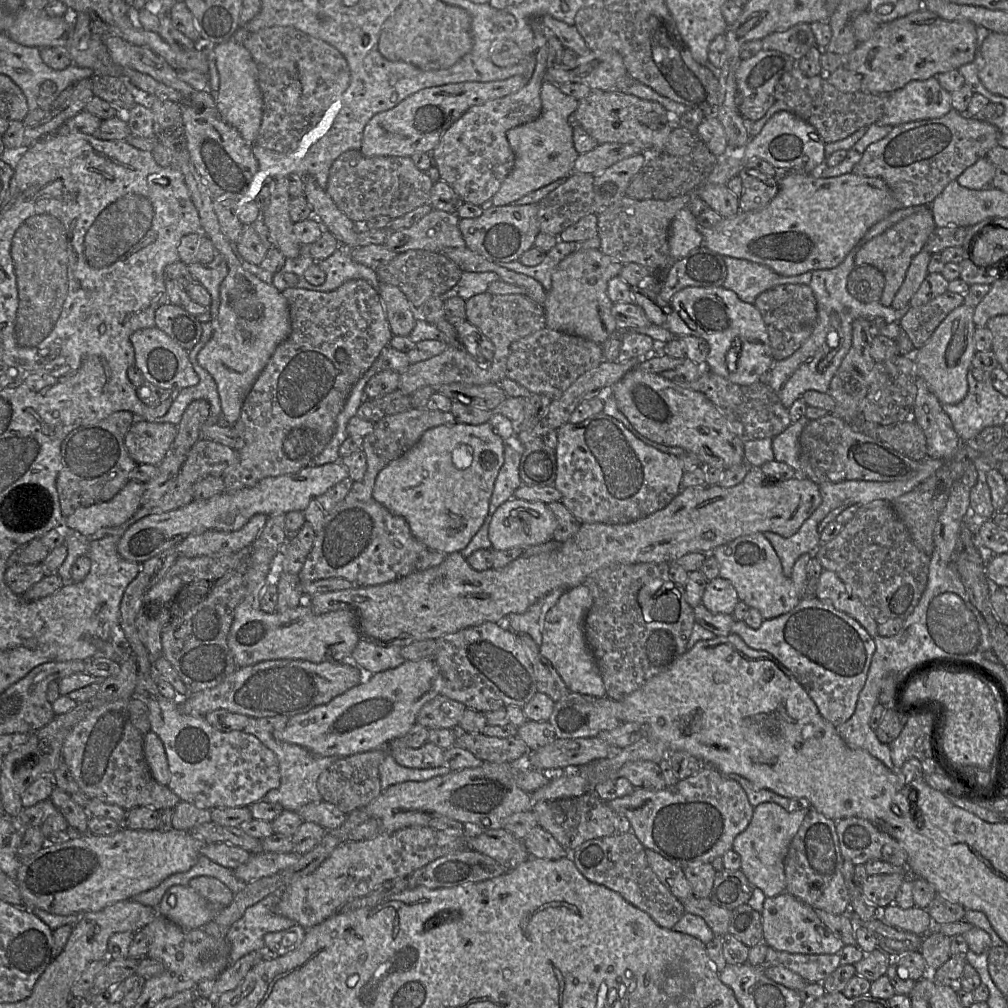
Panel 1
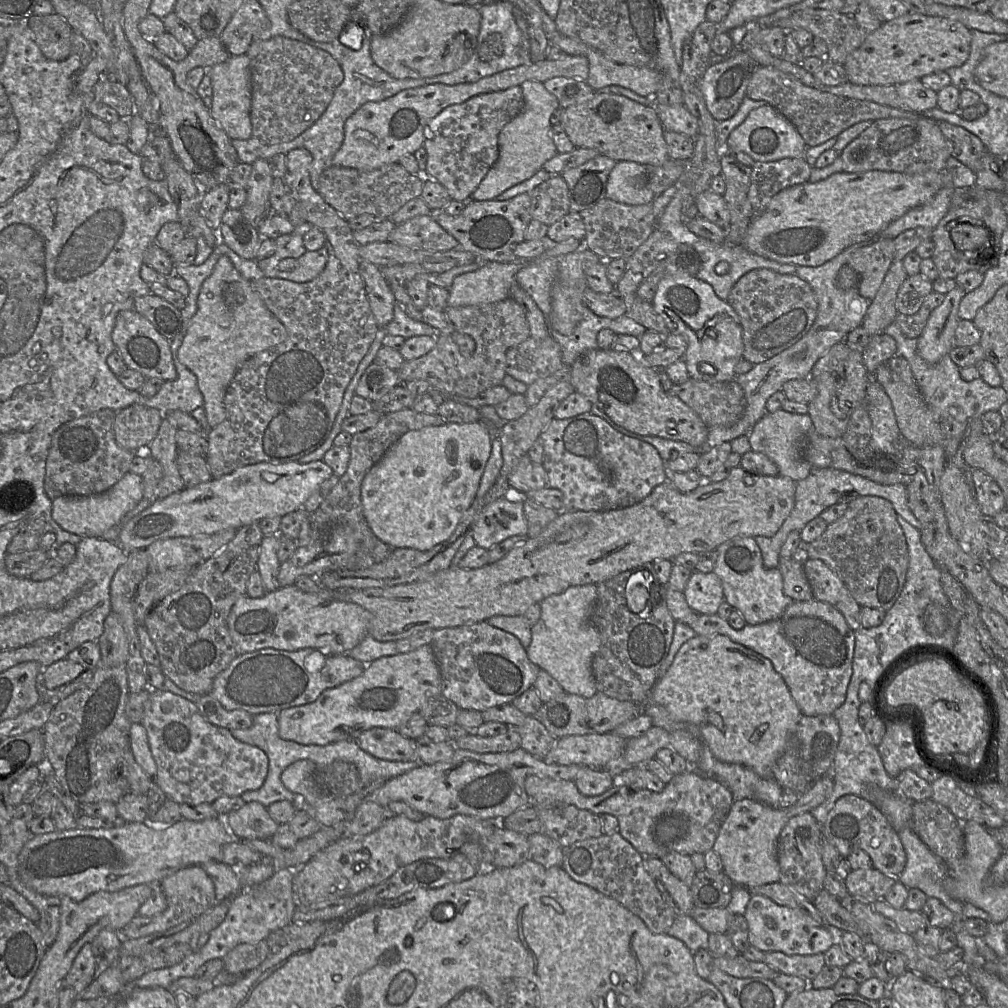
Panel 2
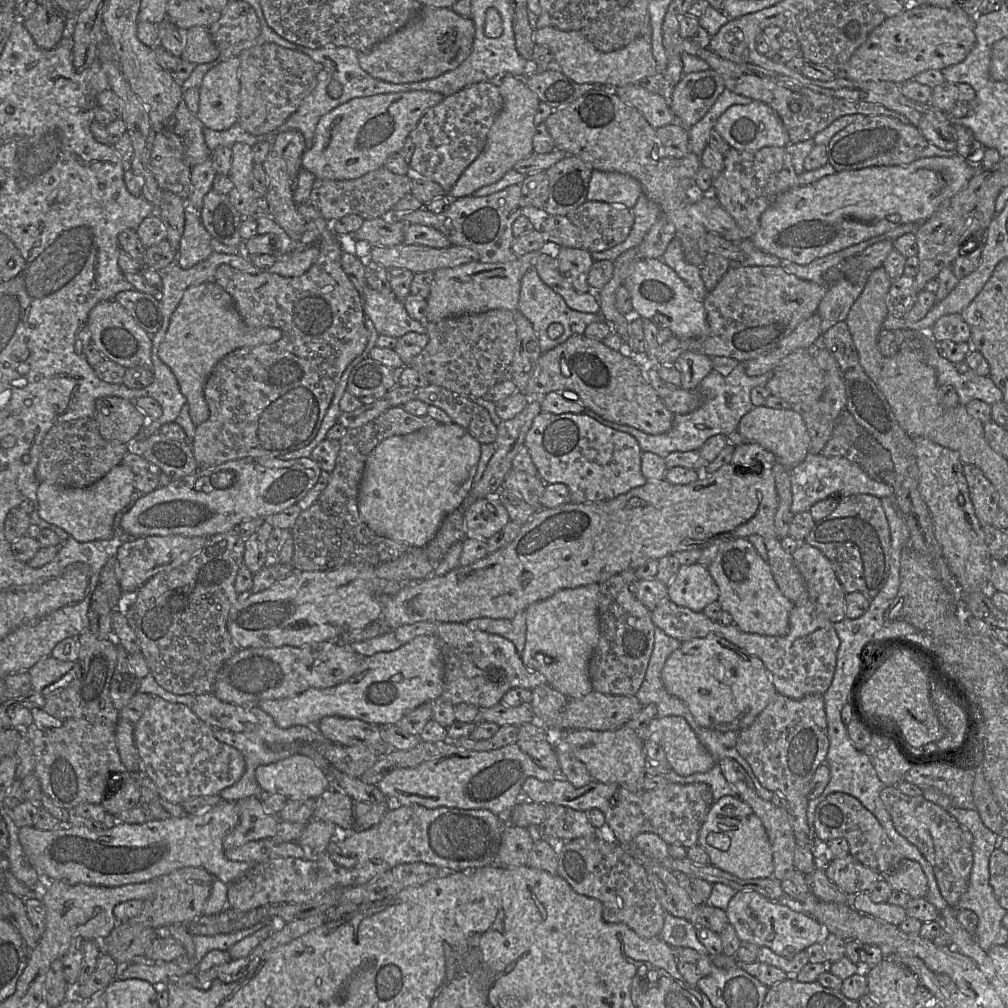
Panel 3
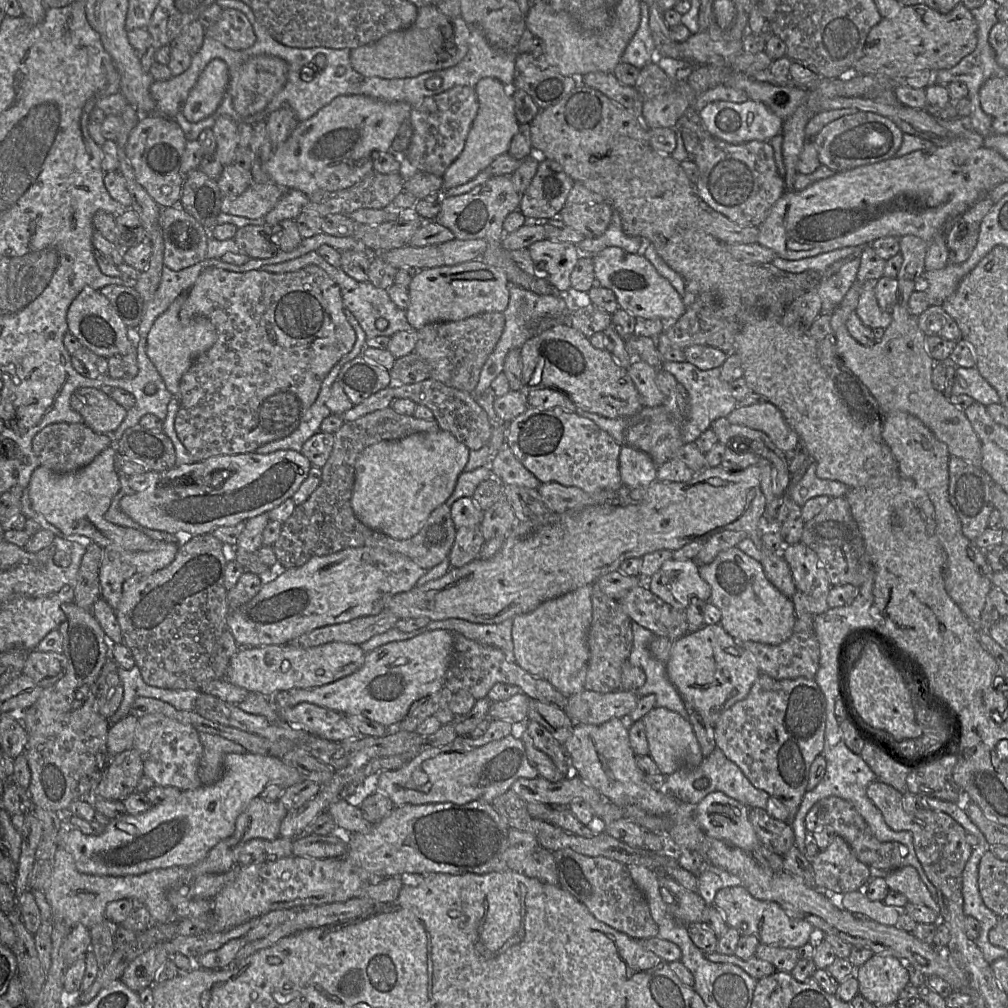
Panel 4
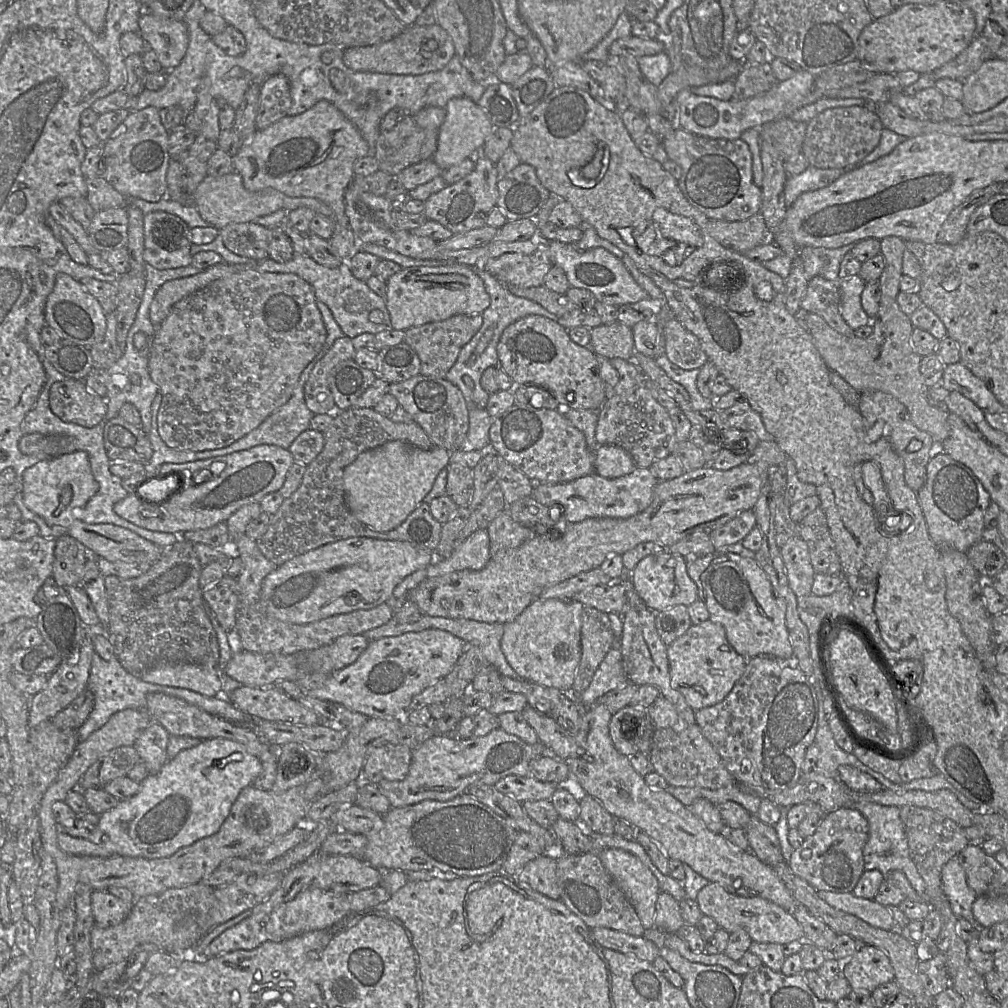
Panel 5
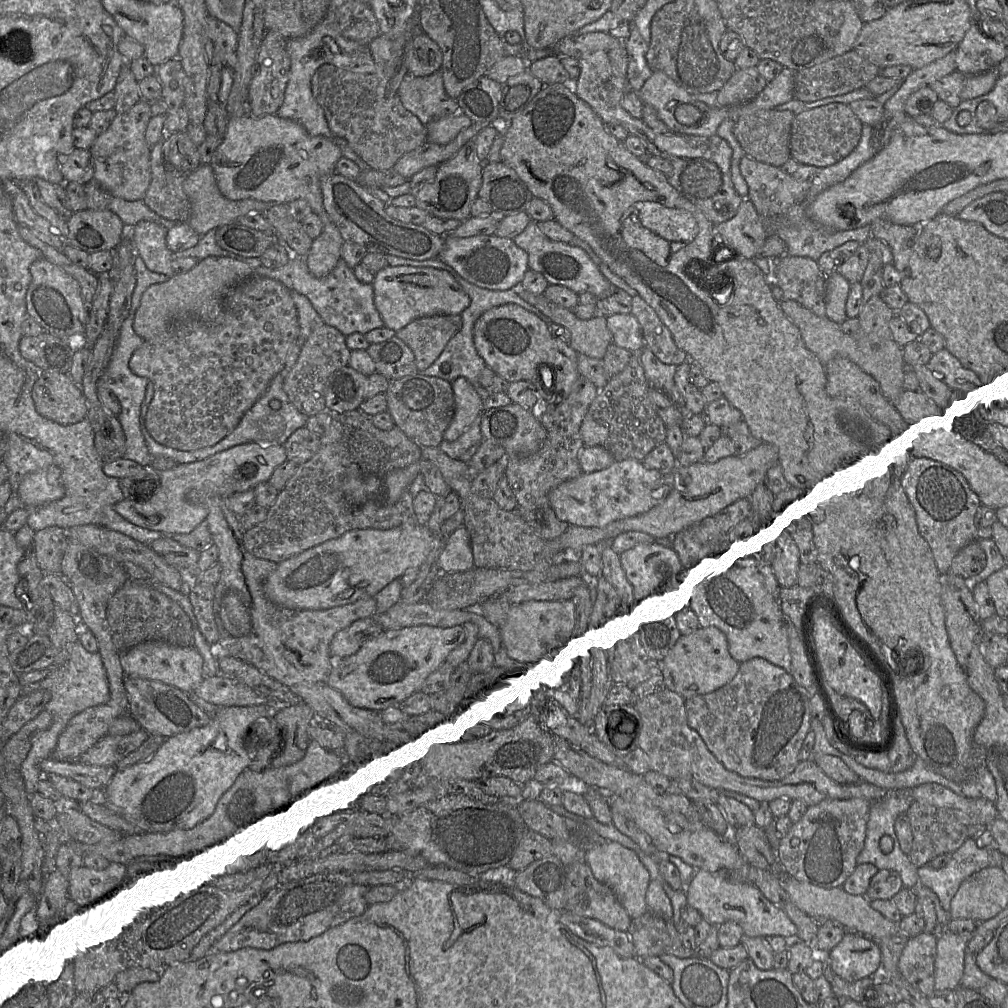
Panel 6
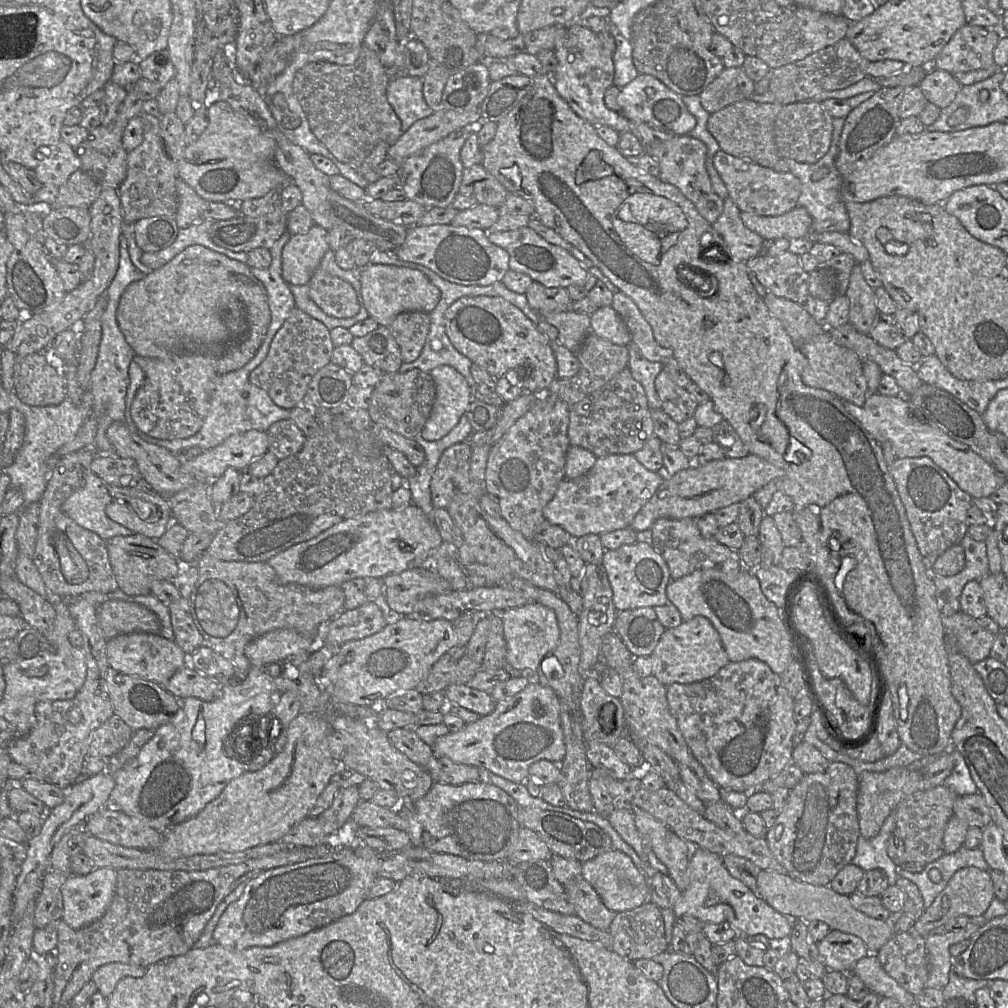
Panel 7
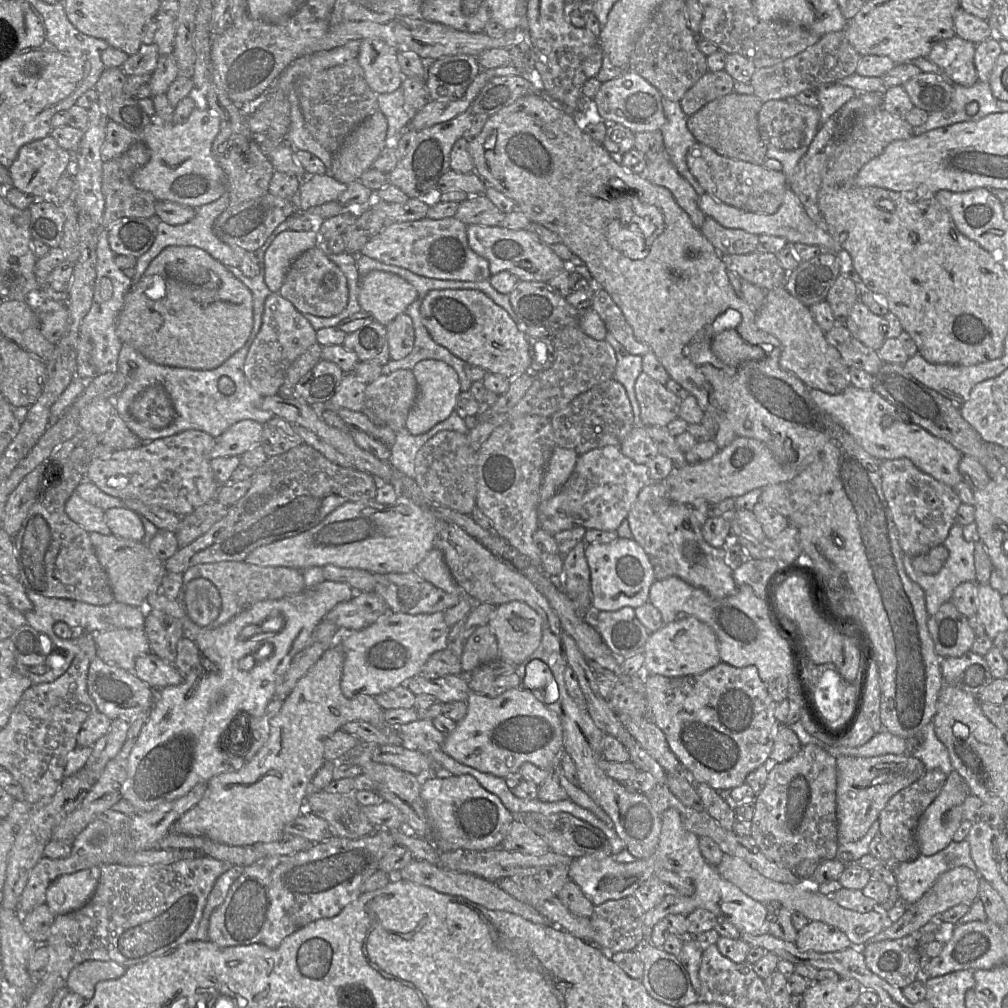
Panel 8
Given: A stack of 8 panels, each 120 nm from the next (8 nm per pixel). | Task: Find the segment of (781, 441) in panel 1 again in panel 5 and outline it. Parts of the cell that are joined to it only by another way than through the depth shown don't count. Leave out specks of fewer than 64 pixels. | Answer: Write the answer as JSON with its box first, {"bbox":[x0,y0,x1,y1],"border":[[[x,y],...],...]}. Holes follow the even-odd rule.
{"bbox":[718,402,774,441],"border":[[[747,402],[737,403],[730,408],[718,410],[721,420],[727,426],[739,430],[754,432],[760,440],[774,441],[765,428],[762,418]]]}

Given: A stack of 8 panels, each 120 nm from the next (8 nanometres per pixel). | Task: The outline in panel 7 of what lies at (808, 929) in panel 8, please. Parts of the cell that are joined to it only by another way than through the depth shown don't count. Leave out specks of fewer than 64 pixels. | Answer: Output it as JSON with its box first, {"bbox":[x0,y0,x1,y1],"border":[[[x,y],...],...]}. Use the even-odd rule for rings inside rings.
{"bbox":[817,929,870,974],"border":[[[831,929],[827,936],[817,943],[819,954],[828,969],[850,974],[854,965],[870,952],[859,937]]]}

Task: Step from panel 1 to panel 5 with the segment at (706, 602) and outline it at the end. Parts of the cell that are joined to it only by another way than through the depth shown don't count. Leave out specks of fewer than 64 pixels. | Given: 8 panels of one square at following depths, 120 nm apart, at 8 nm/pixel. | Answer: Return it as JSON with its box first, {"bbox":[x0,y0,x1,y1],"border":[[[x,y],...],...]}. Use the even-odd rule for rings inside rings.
{"bbox":[630,548,699,611],"border":[[[664,548],[640,560],[630,572],[630,581],[639,597],[653,611],[663,611],[678,604],[689,606],[699,596],[697,585],[687,573],[687,563],[688,559],[684,556]]]}

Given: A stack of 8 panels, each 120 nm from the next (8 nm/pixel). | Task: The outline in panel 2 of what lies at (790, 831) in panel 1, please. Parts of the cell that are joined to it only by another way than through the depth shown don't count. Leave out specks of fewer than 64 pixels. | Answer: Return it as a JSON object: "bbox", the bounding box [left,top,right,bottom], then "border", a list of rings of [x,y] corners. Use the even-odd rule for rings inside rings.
{"bbox":[712,771,832,888],"border":[[[830,771],[829,775],[823,775],[811,783],[789,808],[780,809],[751,799],[734,801],[712,848],[721,858],[723,872],[736,886],[747,888],[779,882],[777,847],[782,829],[792,817],[811,812],[819,806],[830,796],[832,790]]]}

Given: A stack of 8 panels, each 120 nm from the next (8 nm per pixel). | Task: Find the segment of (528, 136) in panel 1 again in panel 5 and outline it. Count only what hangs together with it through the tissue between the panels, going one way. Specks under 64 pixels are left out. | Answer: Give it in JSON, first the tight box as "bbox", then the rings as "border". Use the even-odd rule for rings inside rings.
{"bbox":[433,98,494,170],"border":[[[468,98],[449,100],[445,110],[446,116],[438,130],[437,149],[433,155],[433,160],[441,170],[476,157],[481,152],[485,139],[494,130],[484,111]]]}

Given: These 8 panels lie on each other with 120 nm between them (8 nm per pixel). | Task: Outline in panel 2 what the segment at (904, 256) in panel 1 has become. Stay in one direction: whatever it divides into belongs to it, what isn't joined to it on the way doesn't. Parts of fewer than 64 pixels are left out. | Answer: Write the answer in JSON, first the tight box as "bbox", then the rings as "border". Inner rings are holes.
{"bbox":[846,238,895,301],"border":[[[887,238],[858,249],[849,257],[846,265],[859,276],[859,294],[871,301],[894,261],[895,243],[893,239]]]}

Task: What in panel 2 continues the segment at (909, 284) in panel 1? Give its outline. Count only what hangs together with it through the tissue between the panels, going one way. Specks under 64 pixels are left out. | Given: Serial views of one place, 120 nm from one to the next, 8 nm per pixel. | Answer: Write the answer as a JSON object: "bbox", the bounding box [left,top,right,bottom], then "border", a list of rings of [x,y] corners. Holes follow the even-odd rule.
{"bbox":[863,260,908,337],"border":[[[895,260],[875,297],[871,300],[868,310],[863,318],[863,327],[872,337],[883,333],[885,328],[895,322],[899,314],[896,309],[896,298],[901,284],[908,278],[902,261]]]}

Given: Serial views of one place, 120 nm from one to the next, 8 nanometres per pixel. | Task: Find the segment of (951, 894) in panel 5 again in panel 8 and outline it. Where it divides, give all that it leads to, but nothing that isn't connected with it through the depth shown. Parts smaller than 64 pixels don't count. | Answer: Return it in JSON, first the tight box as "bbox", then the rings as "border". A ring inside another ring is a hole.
{"bbox":[894,840,983,905],"border":[[[967,840],[952,841],[945,849],[931,856],[920,855],[915,861],[894,867],[900,902],[912,905],[920,900],[940,876],[957,867],[968,867],[978,878],[983,878],[975,865]]]}

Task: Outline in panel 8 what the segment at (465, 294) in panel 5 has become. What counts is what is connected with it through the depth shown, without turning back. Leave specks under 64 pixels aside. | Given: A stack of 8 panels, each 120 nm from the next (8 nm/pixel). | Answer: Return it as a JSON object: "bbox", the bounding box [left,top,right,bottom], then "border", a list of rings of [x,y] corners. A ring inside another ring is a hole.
{"bbox":[360,270,418,327],"border":[[[373,270],[360,278],[361,309],[385,327],[418,298],[416,288],[396,274]]]}

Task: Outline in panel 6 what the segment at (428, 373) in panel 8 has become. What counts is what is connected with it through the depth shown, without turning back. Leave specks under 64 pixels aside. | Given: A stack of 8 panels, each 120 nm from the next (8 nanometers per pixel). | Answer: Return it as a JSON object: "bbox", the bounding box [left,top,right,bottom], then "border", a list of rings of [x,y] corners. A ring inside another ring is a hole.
{"bbox":[444,378,484,441],"border":[[[465,378],[455,379],[451,386],[455,399],[455,414],[444,432],[444,441],[457,440],[484,410],[483,401]]]}

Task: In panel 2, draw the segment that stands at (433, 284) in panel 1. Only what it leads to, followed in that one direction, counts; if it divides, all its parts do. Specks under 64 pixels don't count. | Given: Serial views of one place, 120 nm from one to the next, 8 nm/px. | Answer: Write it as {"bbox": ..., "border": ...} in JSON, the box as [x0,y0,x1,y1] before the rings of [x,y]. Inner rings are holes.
{"bbox":[379,263,438,321],"border":[[[414,263],[379,268],[394,294],[396,305],[413,320],[422,321],[421,309],[414,306],[406,292],[406,285],[414,278],[428,281],[429,277],[434,277],[434,275],[438,274],[429,274],[421,265]]]}

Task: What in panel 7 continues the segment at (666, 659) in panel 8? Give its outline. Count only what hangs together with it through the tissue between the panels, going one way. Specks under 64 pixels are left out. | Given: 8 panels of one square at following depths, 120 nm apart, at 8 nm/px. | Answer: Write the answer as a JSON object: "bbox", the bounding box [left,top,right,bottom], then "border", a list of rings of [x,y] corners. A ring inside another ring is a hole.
{"bbox":[651,616,730,687],"border":[[[696,616],[675,628],[665,630],[651,656],[653,676],[666,687],[674,683],[690,684],[705,680],[730,662],[718,631],[702,616]]]}

